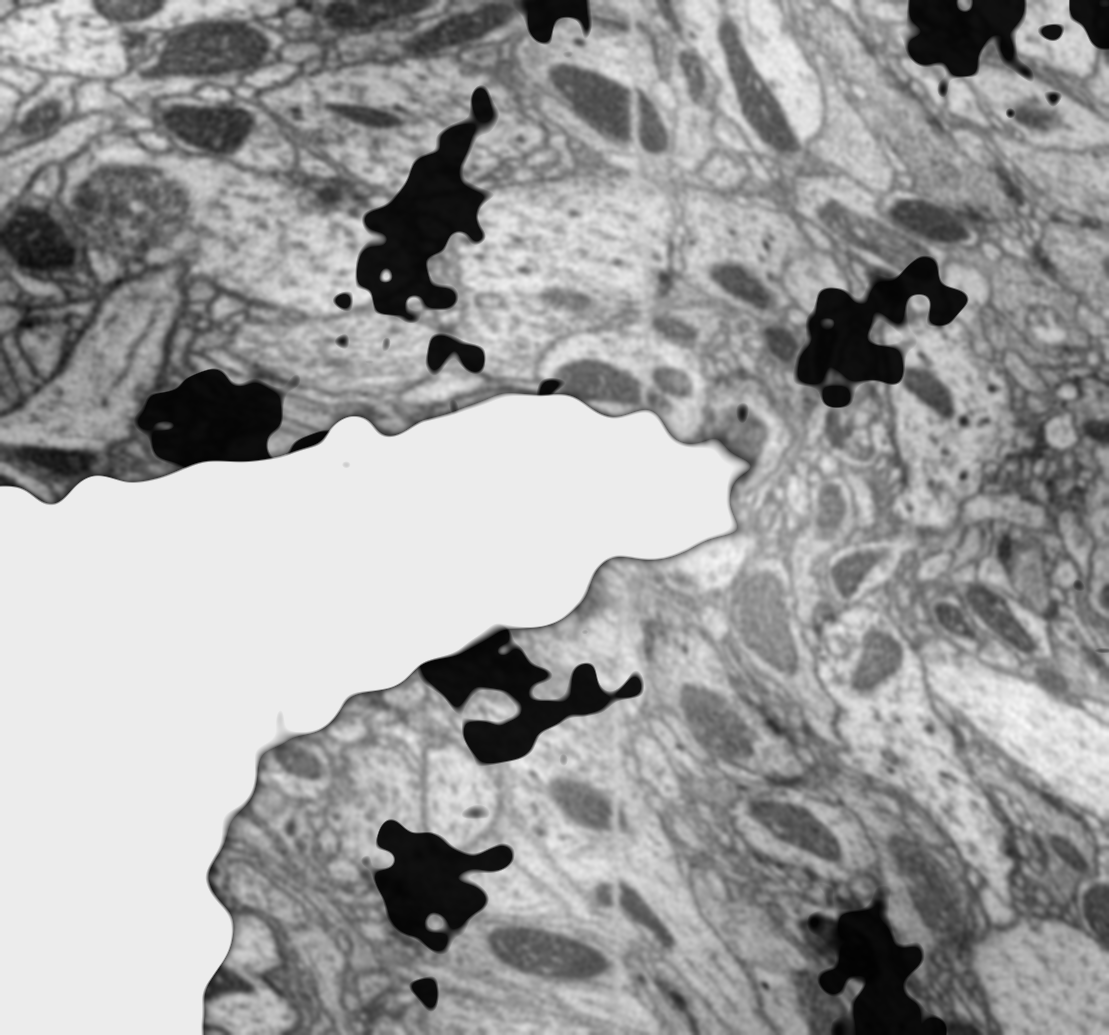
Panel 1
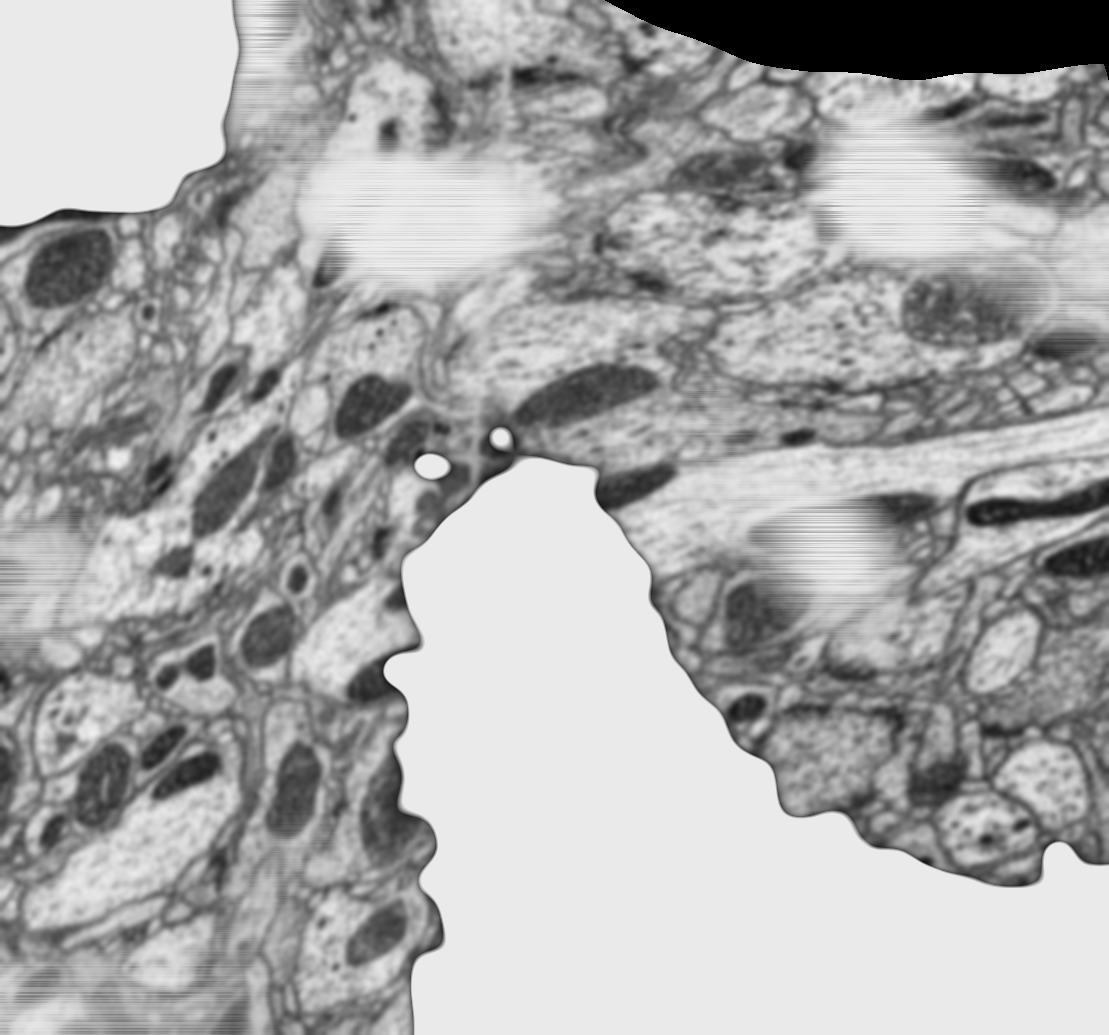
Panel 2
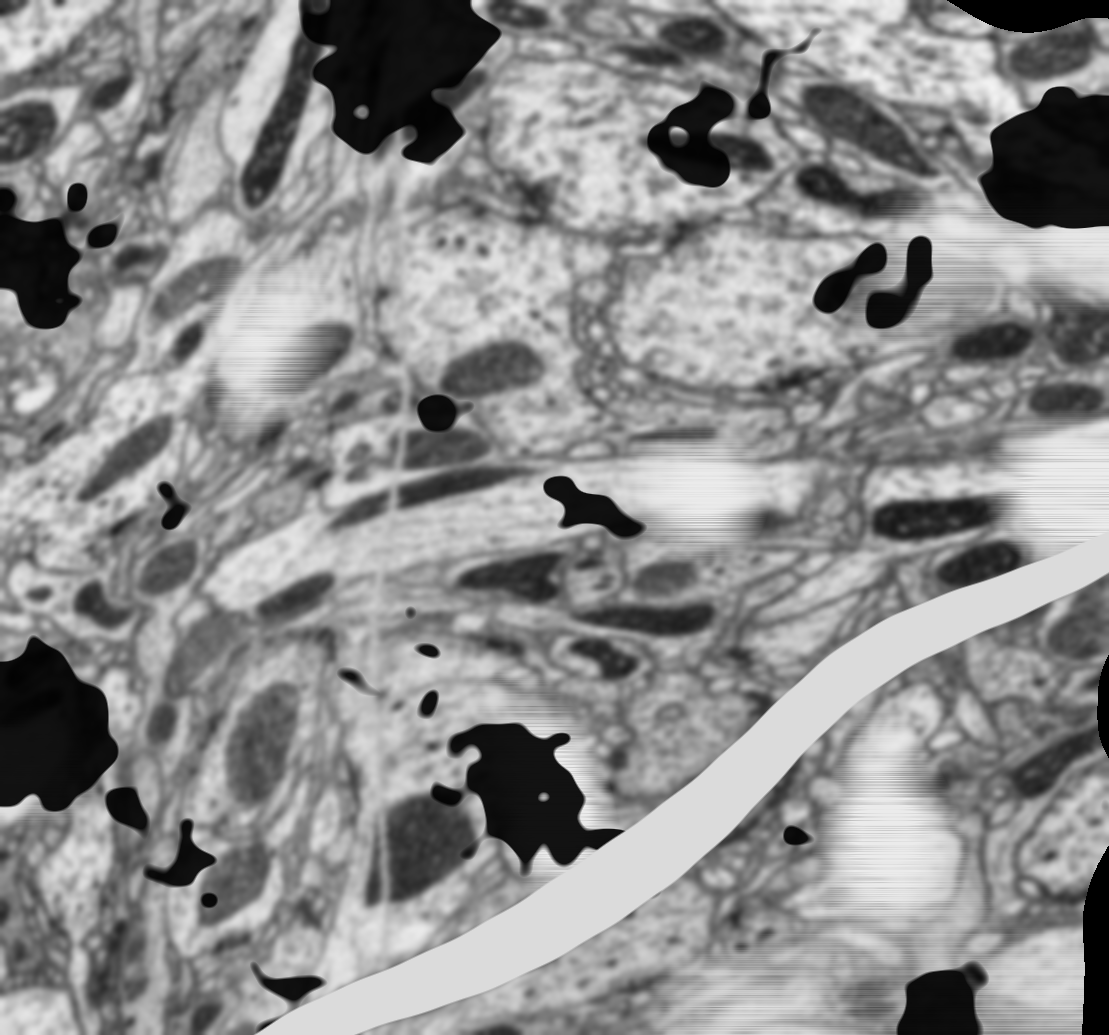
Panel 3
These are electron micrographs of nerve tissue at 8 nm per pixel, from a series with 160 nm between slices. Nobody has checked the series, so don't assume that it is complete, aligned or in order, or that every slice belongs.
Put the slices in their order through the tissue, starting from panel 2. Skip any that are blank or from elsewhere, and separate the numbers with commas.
2, 3, 1

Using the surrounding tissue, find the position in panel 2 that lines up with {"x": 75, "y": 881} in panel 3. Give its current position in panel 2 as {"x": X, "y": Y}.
{"x": 197, "y": 948}

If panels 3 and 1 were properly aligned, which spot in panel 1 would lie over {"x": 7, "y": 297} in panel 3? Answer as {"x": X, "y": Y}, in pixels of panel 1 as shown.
{"x": 1078, "y": 257}

